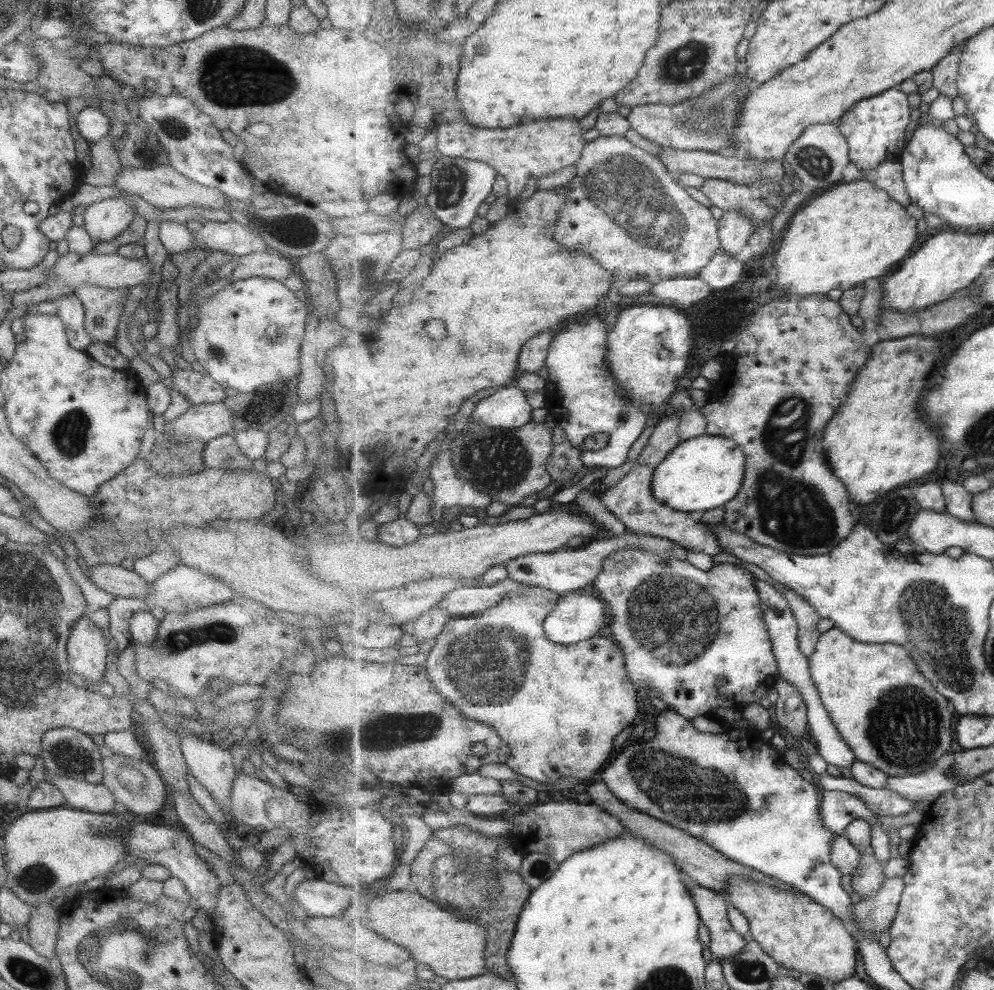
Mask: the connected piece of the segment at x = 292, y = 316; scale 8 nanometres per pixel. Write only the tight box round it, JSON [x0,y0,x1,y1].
[191,276,310,393]

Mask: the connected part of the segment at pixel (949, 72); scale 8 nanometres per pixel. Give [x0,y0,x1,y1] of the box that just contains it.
[933,43,966,98]

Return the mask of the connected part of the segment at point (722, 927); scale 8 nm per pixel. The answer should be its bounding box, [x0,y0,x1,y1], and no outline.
[689,882,749,960]

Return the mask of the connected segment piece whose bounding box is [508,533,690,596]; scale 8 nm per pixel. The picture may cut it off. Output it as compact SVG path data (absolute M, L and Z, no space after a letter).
M625 533L608 540L589 541L581 548L565 547L553 553L544 552L516 558L508 563L508 571L510 571L512 579L524 583L528 587L542 586L550 588L550 590L558 592L563 596L568 594L568 592L572 592L572 590L580 590L580 588L586 588L590 584L595 584L598 576L604 570L604 560L610 558L614 552L620 552L626 546L638 546L638 548L644 548L648 552L656 552L662 558L680 558L680 560L688 560L690 558L690 554L686 552L686 549L673 540L656 535Z

